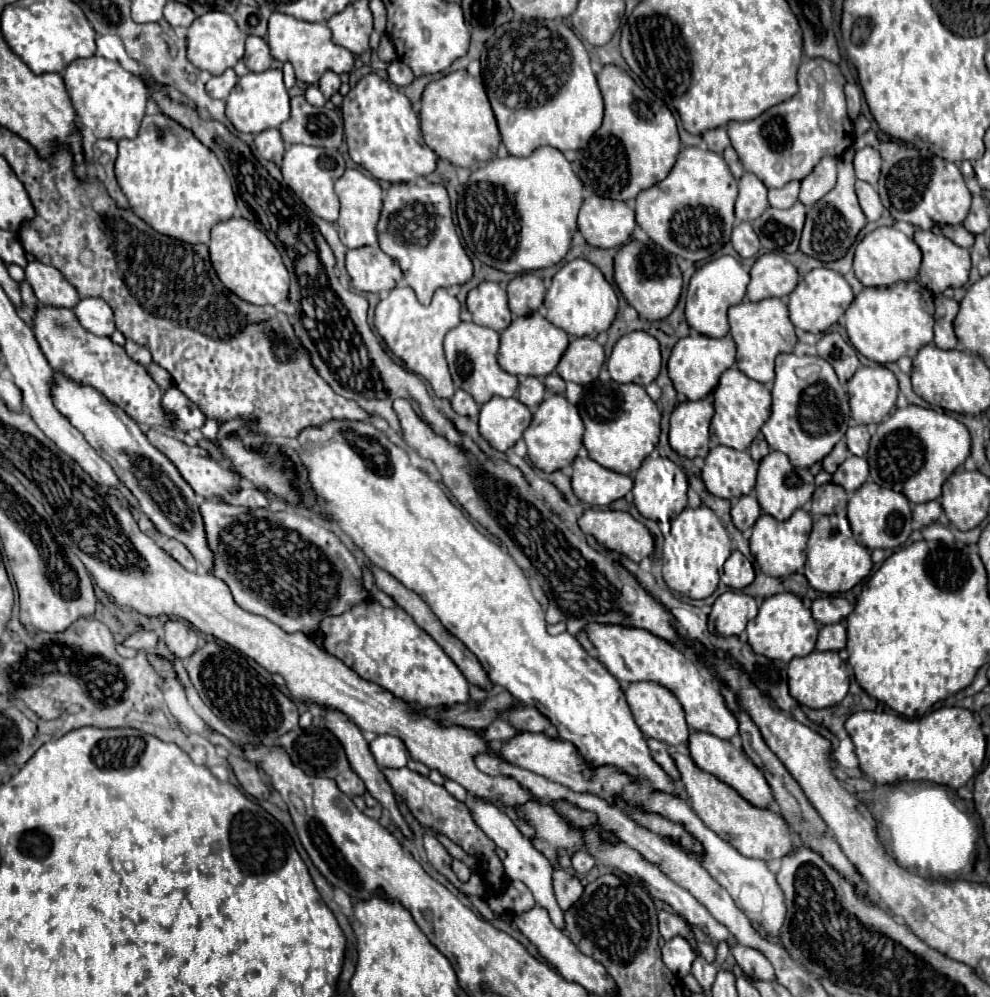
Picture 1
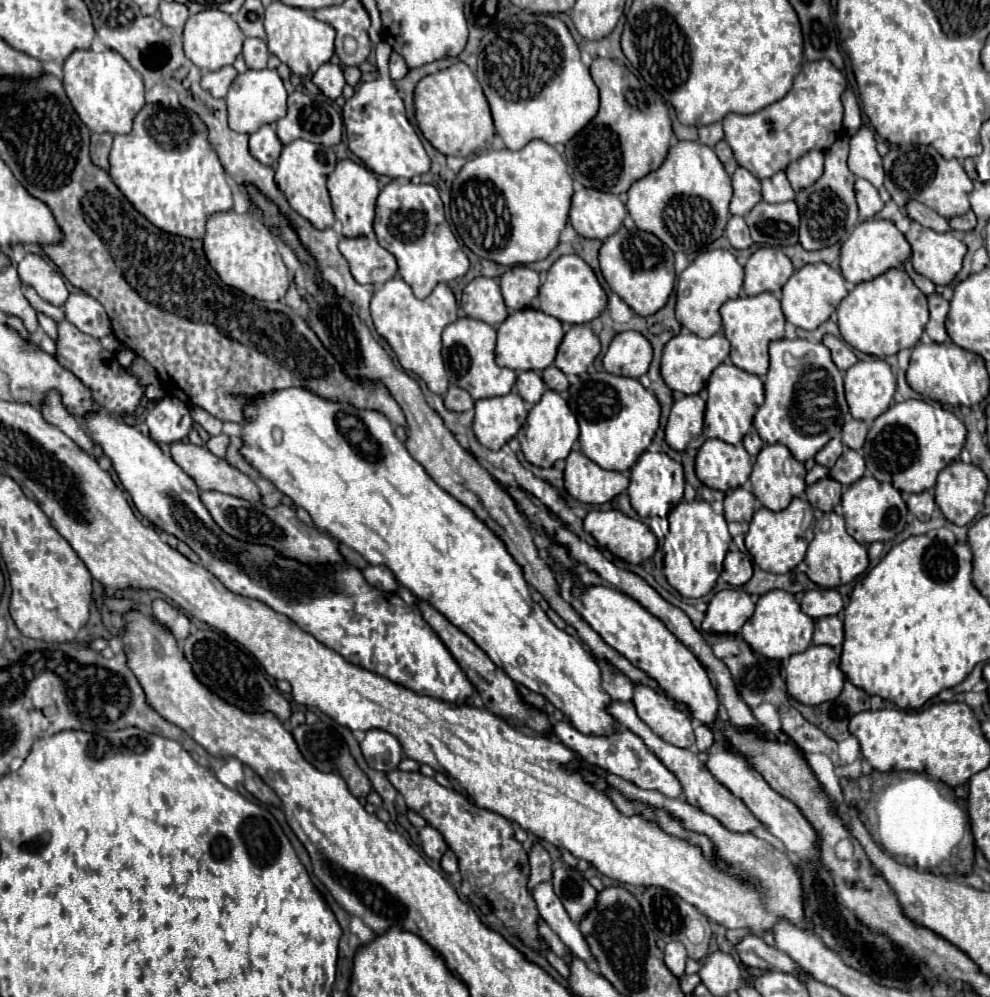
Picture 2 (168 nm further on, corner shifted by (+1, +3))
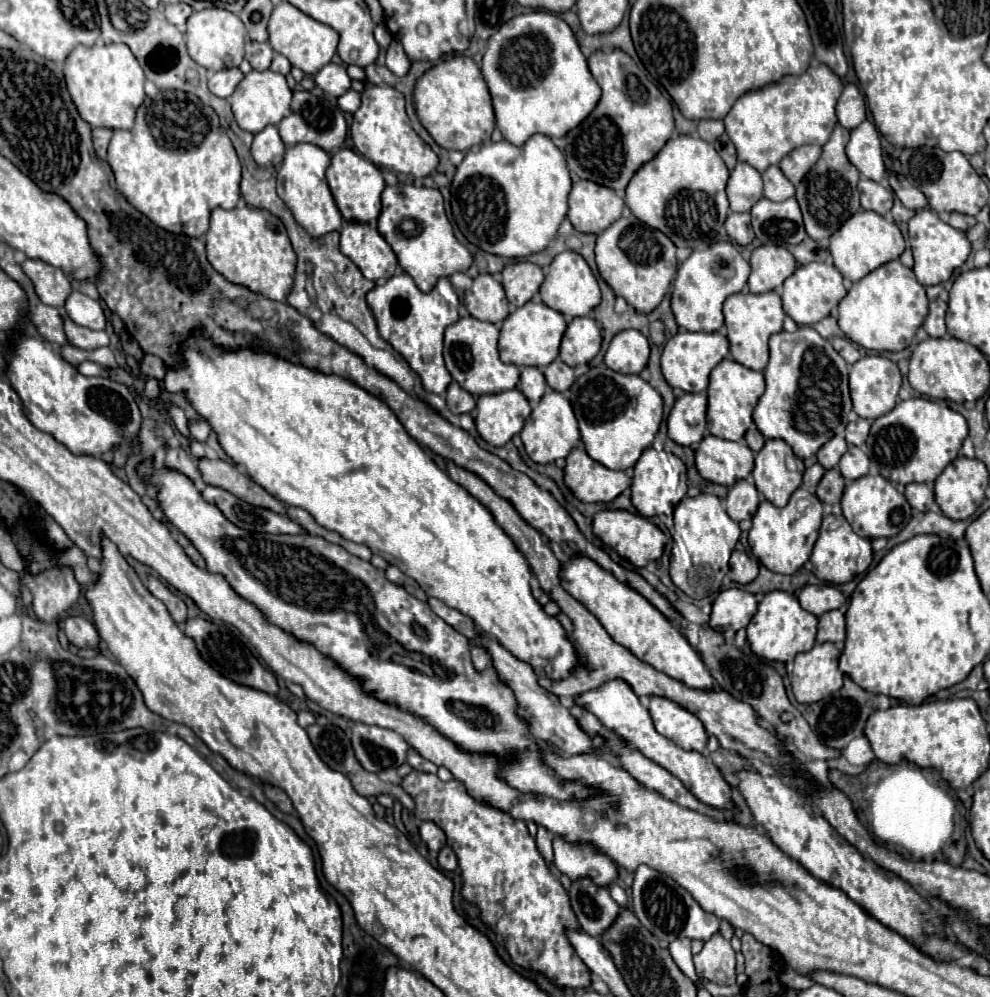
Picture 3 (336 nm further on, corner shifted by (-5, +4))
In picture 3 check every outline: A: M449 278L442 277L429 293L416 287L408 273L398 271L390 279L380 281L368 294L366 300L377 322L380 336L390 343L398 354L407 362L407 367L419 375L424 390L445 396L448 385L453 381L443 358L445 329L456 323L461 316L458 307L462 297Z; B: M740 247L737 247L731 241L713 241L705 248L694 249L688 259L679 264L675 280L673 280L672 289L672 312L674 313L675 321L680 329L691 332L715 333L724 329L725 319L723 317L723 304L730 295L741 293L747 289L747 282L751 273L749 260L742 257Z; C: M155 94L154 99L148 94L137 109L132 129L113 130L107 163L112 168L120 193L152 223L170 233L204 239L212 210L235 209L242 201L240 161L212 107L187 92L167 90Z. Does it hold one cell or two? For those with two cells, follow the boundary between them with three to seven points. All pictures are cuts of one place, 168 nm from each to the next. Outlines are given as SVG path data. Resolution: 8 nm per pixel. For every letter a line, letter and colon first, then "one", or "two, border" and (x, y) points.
A: one
B: one
C: one

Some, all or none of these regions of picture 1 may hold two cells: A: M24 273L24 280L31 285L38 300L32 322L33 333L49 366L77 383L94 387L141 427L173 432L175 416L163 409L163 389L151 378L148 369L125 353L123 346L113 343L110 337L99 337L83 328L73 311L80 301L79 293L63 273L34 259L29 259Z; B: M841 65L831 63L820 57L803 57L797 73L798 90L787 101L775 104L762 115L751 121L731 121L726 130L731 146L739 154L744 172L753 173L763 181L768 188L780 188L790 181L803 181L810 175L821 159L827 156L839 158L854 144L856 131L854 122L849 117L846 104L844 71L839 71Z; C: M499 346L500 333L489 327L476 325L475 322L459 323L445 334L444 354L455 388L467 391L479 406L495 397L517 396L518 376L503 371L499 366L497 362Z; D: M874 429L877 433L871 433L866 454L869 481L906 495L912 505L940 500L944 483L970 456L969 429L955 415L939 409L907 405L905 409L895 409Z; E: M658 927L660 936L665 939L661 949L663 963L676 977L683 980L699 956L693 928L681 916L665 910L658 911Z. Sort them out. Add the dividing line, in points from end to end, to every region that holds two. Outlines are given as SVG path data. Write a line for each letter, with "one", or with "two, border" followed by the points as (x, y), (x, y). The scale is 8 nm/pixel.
A: two, border (38, 302), (53, 306), (63, 306), (72, 310)
B: one
C: one
D: one
E: two, border (665, 942), (670, 937), (681, 935), (685, 936), (694, 945)

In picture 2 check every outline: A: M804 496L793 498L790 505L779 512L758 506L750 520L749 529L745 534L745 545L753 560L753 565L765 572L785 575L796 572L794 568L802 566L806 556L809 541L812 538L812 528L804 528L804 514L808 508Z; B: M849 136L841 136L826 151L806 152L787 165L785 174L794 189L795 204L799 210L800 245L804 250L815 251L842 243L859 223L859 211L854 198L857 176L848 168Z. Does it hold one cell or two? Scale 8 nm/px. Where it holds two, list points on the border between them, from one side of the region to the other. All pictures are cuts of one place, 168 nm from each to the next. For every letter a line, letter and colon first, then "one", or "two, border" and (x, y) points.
A: one
B: two, border (824, 151), (822, 173), (811, 184), (803, 187), (796, 193)

